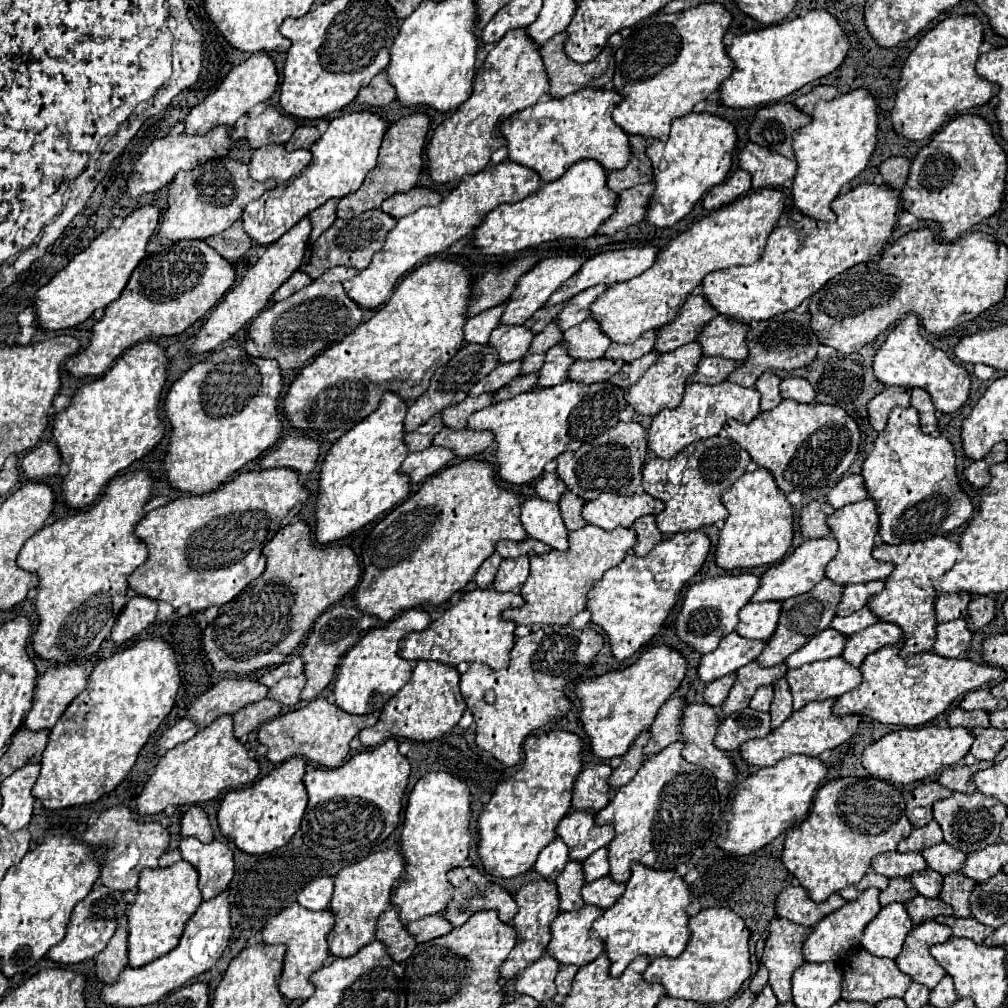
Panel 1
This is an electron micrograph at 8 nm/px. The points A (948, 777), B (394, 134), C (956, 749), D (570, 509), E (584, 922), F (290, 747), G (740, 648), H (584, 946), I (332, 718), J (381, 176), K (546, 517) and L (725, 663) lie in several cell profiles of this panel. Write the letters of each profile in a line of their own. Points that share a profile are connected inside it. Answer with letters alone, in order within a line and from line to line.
A
B J
C
D
E H
F I
G L
K

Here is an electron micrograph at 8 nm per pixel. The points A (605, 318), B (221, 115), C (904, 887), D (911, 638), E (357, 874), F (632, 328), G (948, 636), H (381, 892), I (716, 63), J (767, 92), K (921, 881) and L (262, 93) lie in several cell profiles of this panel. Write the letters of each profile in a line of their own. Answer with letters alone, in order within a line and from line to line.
A F
B L
C
D
E H
G
I
J
K

